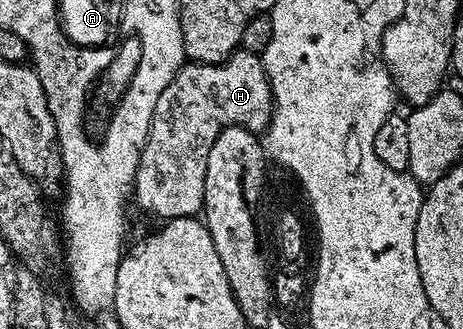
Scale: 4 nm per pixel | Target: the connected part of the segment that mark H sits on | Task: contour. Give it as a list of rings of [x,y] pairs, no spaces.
[[[238,49],[231,55],[229,59],[225,59],[223,63],[194,63],[185,62],[180,68],[180,72],[174,77],[174,81],[170,81],[170,85],[166,85],[166,89],[162,89],[162,97],[158,97],[158,105],[154,105],[154,117],[150,121],[150,133],[146,145],[142,149],[142,157],[140,164],[136,170],[136,181],[134,184],[134,199],[140,202],[140,207],[144,211],[152,210],[154,214],[160,218],[160,221],[170,219],[187,219],[196,217],[204,210],[204,178],[206,177],[206,163],[210,157],[210,149],[214,145],[214,141],[218,137],[218,133],[225,127],[245,127],[248,131],[257,133],[263,132],[268,126],[268,122],[272,119],[272,86],[264,72],[264,64],[261,56],[255,51],[245,51]]]

